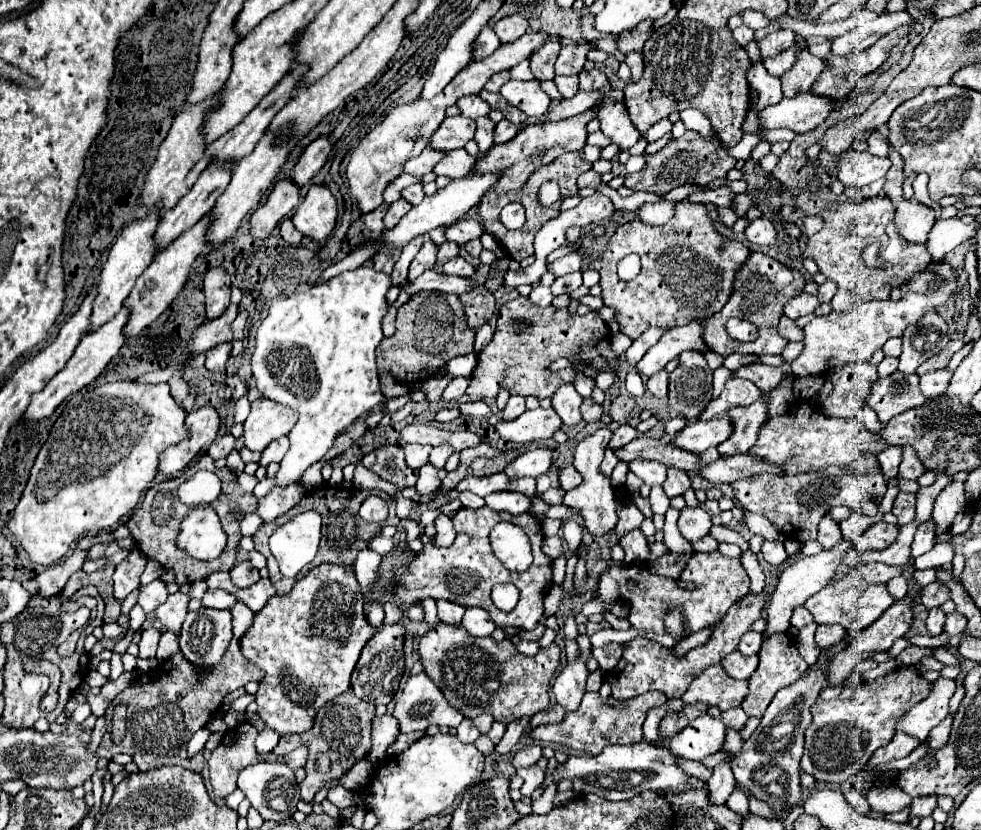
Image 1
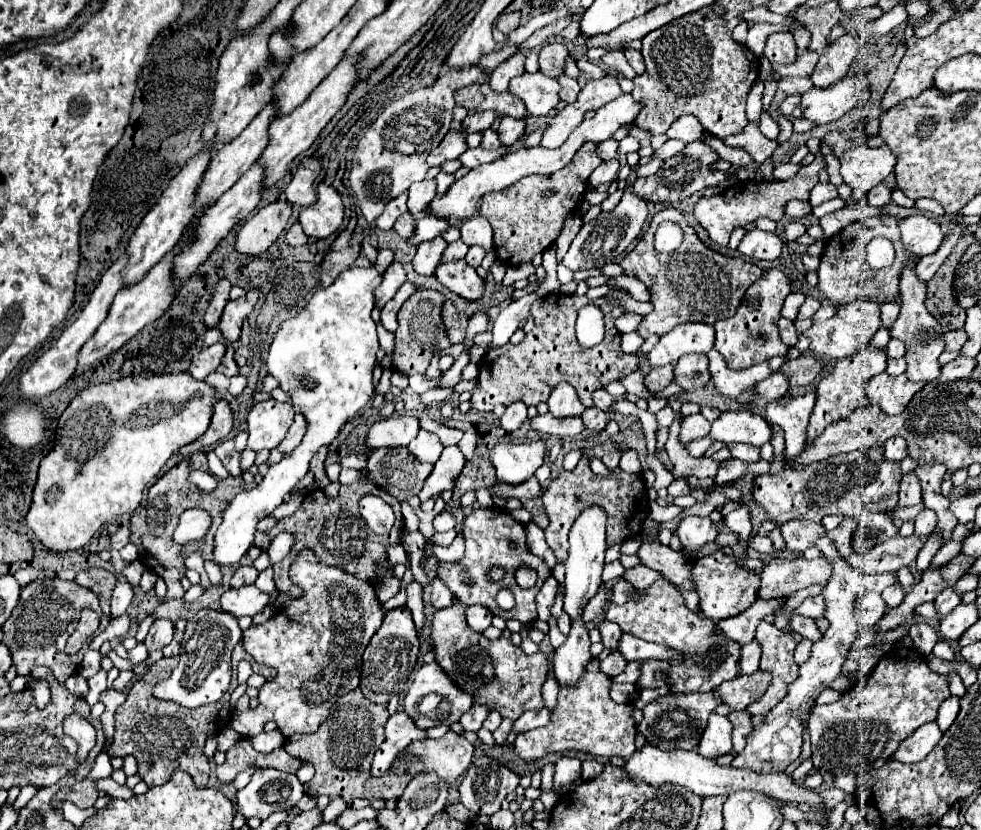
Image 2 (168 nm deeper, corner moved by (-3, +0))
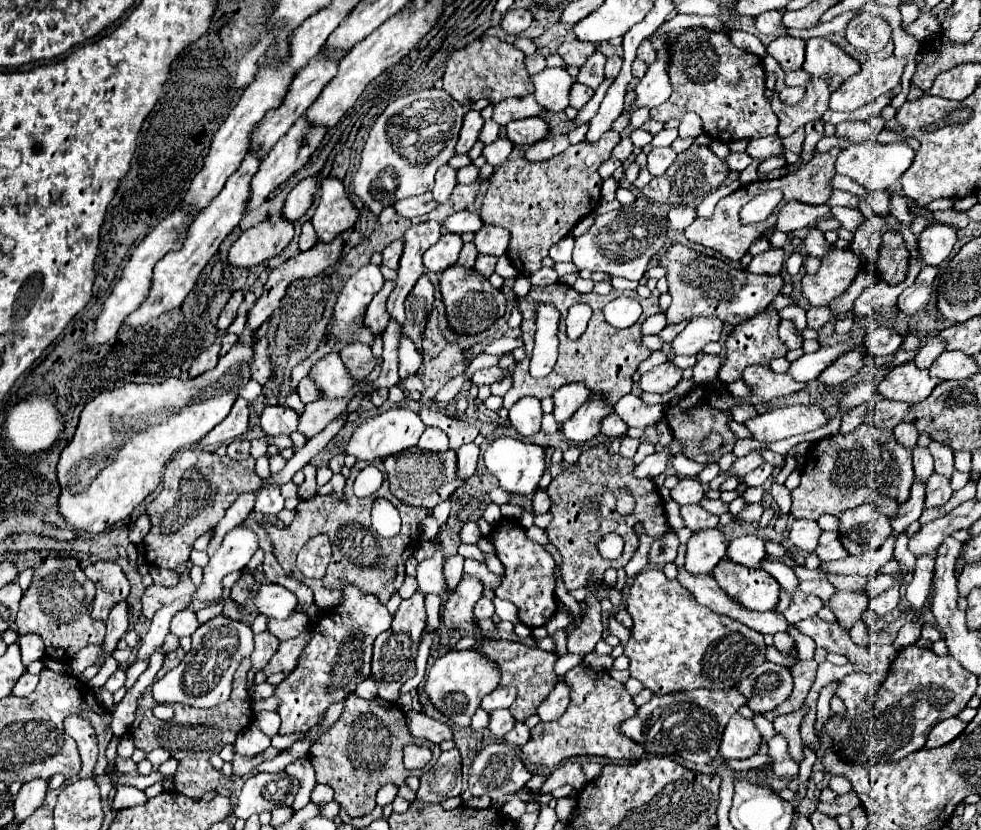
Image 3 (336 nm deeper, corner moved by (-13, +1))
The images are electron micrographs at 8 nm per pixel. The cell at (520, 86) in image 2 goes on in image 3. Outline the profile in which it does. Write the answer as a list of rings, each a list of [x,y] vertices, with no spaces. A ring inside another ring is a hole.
[[[543,69],[531,77],[535,85],[535,99],[547,111],[559,113],[569,105],[569,89],[575,79],[565,69]]]

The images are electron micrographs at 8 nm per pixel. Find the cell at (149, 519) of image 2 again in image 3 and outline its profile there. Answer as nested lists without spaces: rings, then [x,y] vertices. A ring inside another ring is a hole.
[[[179,449],[175,453],[163,475],[163,491],[147,505],[153,529],[143,539],[143,545],[145,559],[157,567],[179,571],[181,583],[173,589],[165,589],[159,585],[145,587],[145,593],[141,597],[141,613],[147,619],[151,619],[161,605],[167,605],[177,597],[183,597],[185,593],[193,593],[195,585],[187,569],[189,551],[197,537],[201,537],[221,521],[227,507],[241,493],[255,491],[261,485],[261,479],[255,475],[253,465],[253,457],[245,461],[233,461],[229,457],[219,457],[217,453],[207,453],[201,449]]]

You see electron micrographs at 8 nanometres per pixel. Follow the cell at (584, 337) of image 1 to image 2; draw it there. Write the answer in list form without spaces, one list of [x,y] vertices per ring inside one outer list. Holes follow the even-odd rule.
[[[561,292],[547,294],[541,300],[537,300],[531,306],[531,314],[535,320],[535,328],[527,332],[525,340],[521,344],[505,344],[491,348],[479,362],[479,378],[477,386],[473,390],[473,408],[491,412],[497,404],[511,404],[511,402],[525,402],[527,406],[537,406],[539,402],[545,402],[559,382],[569,382],[581,402],[585,406],[593,406],[593,390],[605,388],[609,382],[619,380],[627,374],[631,374],[639,364],[637,354],[625,354],[619,346],[621,334],[615,328],[615,318],[621,316],[625,310],[619,304],[605,302],[603,298],[591,300],[587,296],[565,296]],[[595,304],[604,313],[605,338],[601,344],[593,348],[581,348],[581,344],[575,338],[575,320],[577,312],[587,306]]]

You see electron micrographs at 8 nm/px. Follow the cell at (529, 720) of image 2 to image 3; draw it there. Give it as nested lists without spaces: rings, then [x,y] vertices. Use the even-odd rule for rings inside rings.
[[[559,679],[557,685],[553,687],[553,691],[549,693],[549,697],[537,709],[537,715],[541,717],[541,721],[553,721],[555,717],[561,717],[561,713],[565,713],[569,701],[571,701],[569,687],[563,679]]]

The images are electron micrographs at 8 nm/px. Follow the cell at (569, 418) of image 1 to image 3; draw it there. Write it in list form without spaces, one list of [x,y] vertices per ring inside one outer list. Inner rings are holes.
[[[567,383],[563,387],[559,387],[553,393],[553,401],[555,401],[555,409],[553,409],[553,417],[557,423],[565,423],[587,399],[589,399],[589,387],[585,387],[583,383]]]

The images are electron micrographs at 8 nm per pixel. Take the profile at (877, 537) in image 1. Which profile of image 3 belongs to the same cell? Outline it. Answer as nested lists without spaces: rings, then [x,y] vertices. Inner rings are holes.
[[[857,507],[837,515],[839,519],[839,541],[849,555],[879,549],[891,535],[889,517],[883,513],[871,513],[867,521],[857,521]]]

